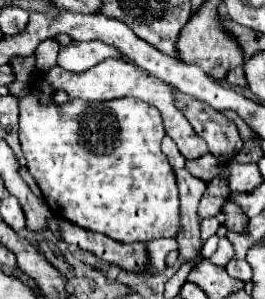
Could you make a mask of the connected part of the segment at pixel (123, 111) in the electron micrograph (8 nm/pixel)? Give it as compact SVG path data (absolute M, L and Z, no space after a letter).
M35 95L19 99L19 143L27 159L27 169L41 187L53 215L121 243L147 243L177 235L179 195L175 173L161 151L163 137L161 113L141 99L123 97L101 103L71 99L67 105L51 107L41 107Z

